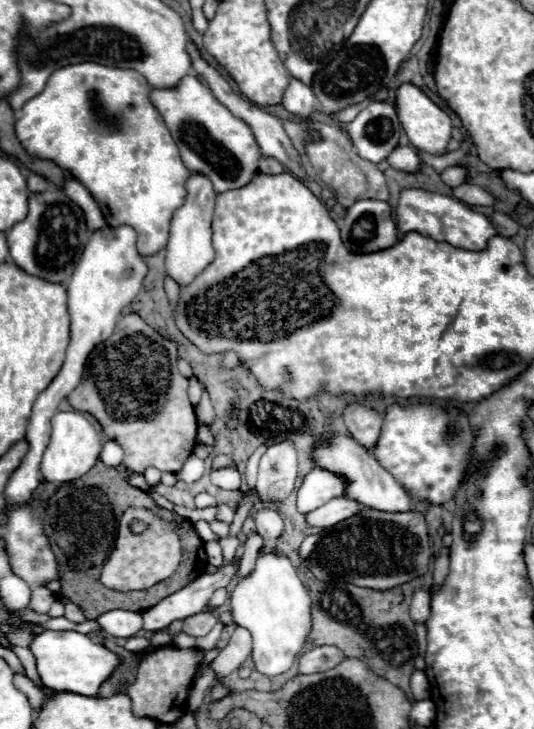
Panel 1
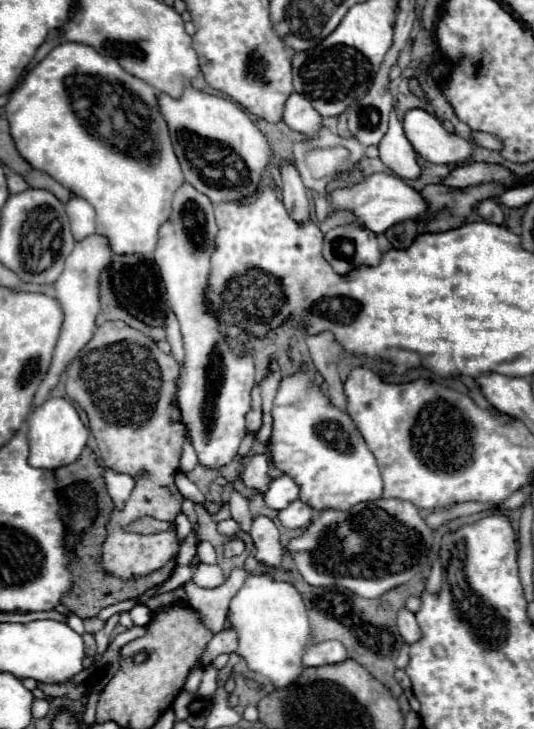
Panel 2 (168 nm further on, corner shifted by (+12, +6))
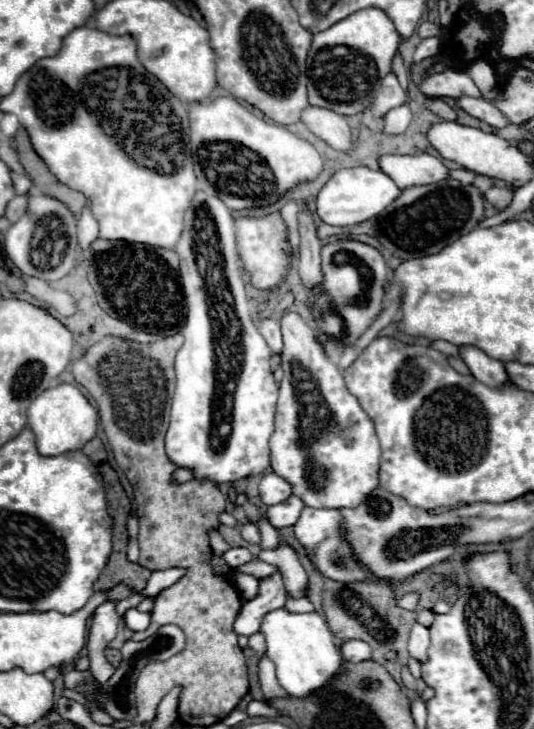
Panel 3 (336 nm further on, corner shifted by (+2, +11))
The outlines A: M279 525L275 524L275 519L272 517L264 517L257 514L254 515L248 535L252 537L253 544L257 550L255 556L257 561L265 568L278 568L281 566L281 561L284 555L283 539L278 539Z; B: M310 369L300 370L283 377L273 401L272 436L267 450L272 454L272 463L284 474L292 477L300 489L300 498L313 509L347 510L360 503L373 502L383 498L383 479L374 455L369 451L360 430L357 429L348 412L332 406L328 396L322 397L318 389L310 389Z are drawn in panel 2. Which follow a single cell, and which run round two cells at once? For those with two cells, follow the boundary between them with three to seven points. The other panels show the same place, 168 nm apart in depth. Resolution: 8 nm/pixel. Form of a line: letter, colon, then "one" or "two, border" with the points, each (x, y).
A: one
B: one

